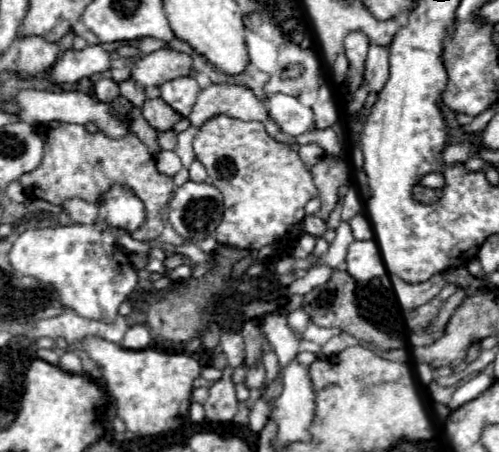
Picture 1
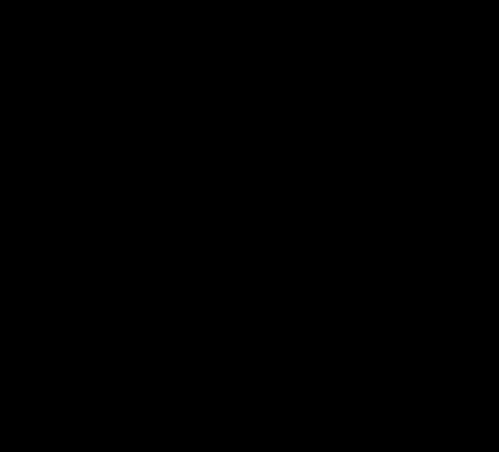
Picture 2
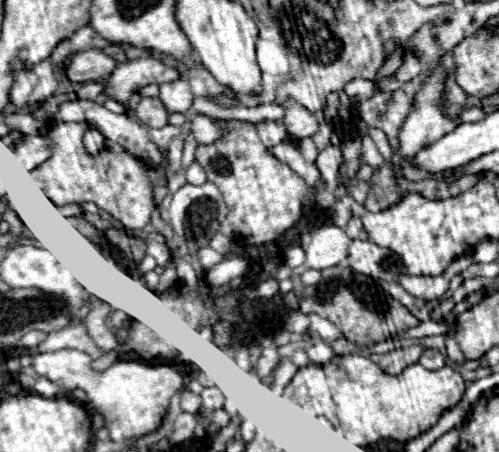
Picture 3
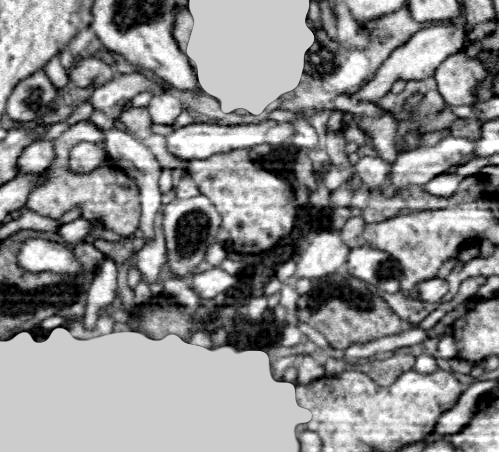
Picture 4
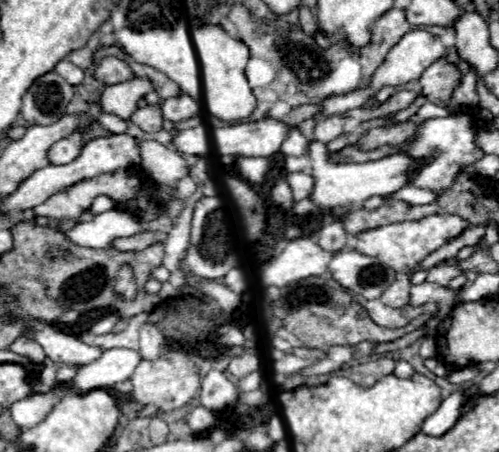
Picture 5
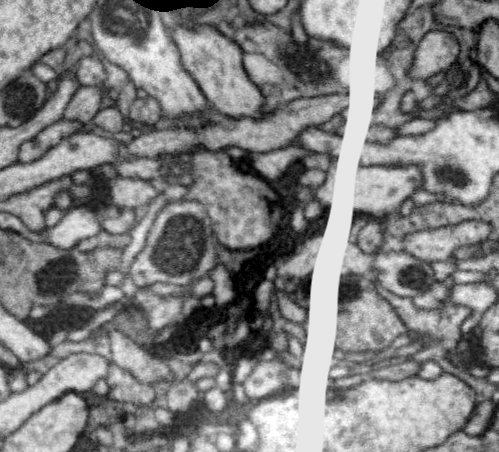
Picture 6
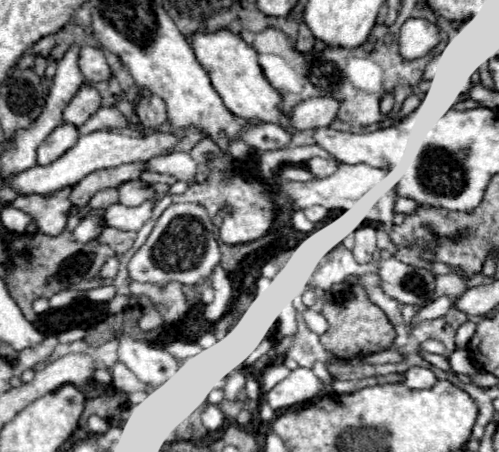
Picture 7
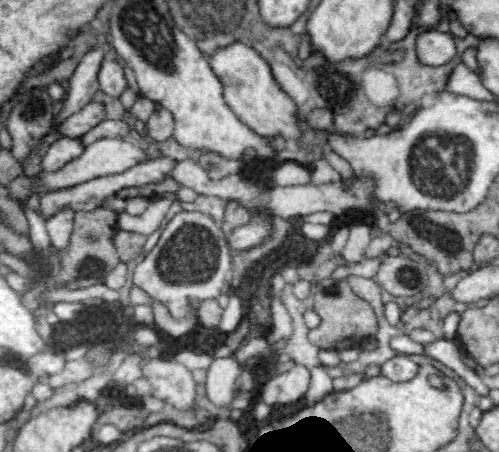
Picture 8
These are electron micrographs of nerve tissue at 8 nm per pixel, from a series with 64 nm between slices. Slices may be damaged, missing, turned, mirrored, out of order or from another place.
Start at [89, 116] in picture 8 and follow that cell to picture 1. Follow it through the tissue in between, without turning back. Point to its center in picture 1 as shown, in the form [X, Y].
[164, 65]

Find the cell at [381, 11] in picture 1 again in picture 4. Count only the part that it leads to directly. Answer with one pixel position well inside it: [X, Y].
[429, 1]

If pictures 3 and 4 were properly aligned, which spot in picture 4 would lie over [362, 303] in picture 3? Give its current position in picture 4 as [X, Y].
[355, 311]

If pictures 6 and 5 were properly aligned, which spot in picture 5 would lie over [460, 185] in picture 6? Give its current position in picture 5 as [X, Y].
[428, 185]

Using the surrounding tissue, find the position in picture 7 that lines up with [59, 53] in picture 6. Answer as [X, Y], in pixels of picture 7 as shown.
[52, 42]

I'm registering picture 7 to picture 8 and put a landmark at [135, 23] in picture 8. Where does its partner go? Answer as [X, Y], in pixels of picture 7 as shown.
[120, 11]

